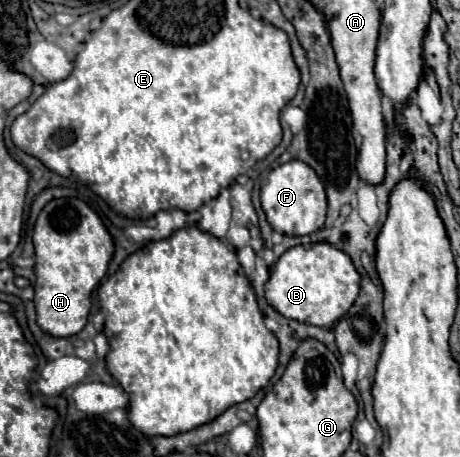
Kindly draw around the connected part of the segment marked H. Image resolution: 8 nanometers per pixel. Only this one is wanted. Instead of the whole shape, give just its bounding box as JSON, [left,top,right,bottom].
[32,199,114,337]

